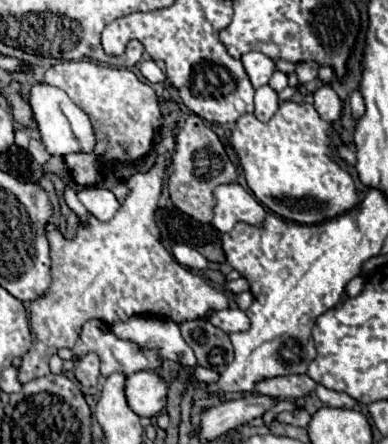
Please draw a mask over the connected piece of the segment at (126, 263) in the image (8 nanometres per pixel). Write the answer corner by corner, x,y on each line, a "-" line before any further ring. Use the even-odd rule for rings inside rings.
158,99
158,105
160,105
160,111
164,115
164,125
160,129
160,141
156,143
156,161
146,173
134,173
128,179
128,183
126,183
128,195
126,195
124,205
118,209
118,213
106,223
102,223
94,215
90,215
86,223
78,223
74,239
62,237
62,233
58,229
48,231
50,259
52,259
52,267
50,267
52,283
42,297
38,297
36,301
30,303
28,321
30,321
30,327
32,327
38,341
36,341
36,345
32,345
28,349
28,353
22,357
22,363
18,367
18,381
22,385
32,381
32,379
48,375
50,373
50,369
48,369
50,357
62,347
72,349
76,339
78,339
82,323
88,321
90,317
98,317
106,323
116,323
116,321
126,321
134,315
156,315
156,317
166,317
174,323
180,323
180,321
204,317
208,311
220,311
224,307
230,307
230,303
232,303
232,299
224,291
214,289
208,281
204,281
202,277
198,277
192,271
188,271
186,267
182,267
164,249
164,245
158,239
160,231
156,227
154,213
158,209
158,201
160,201
160,195
162,195
166,169
168,169
172,155
174,155
174,149
176,149
174,129
176,129
178,119
180,119
180,105
176,101

